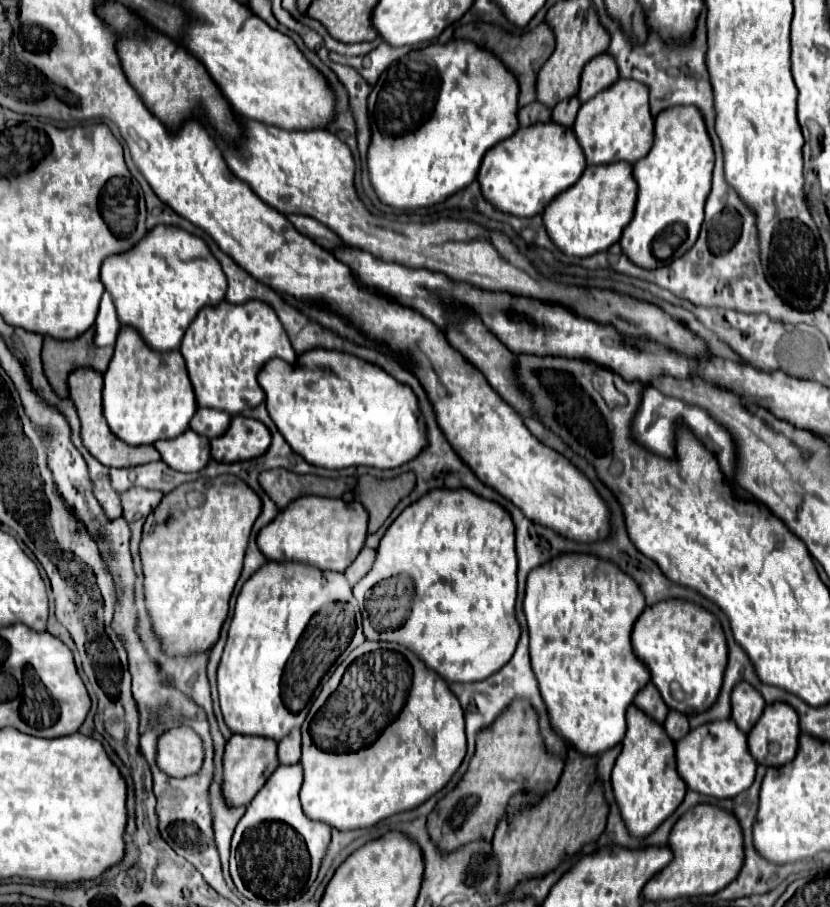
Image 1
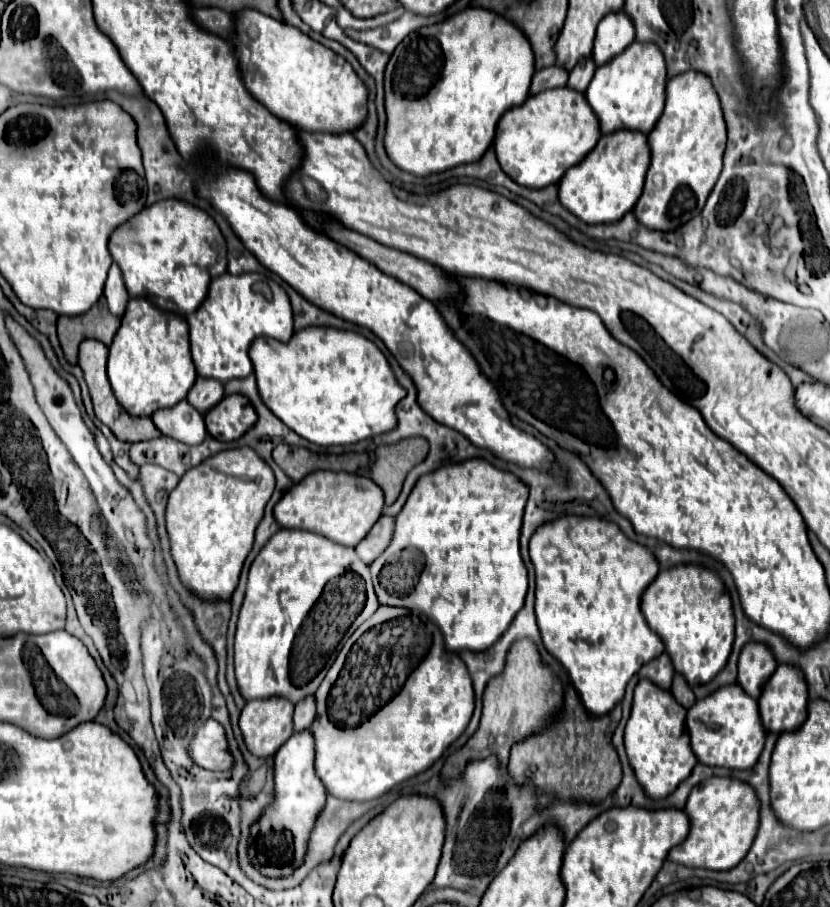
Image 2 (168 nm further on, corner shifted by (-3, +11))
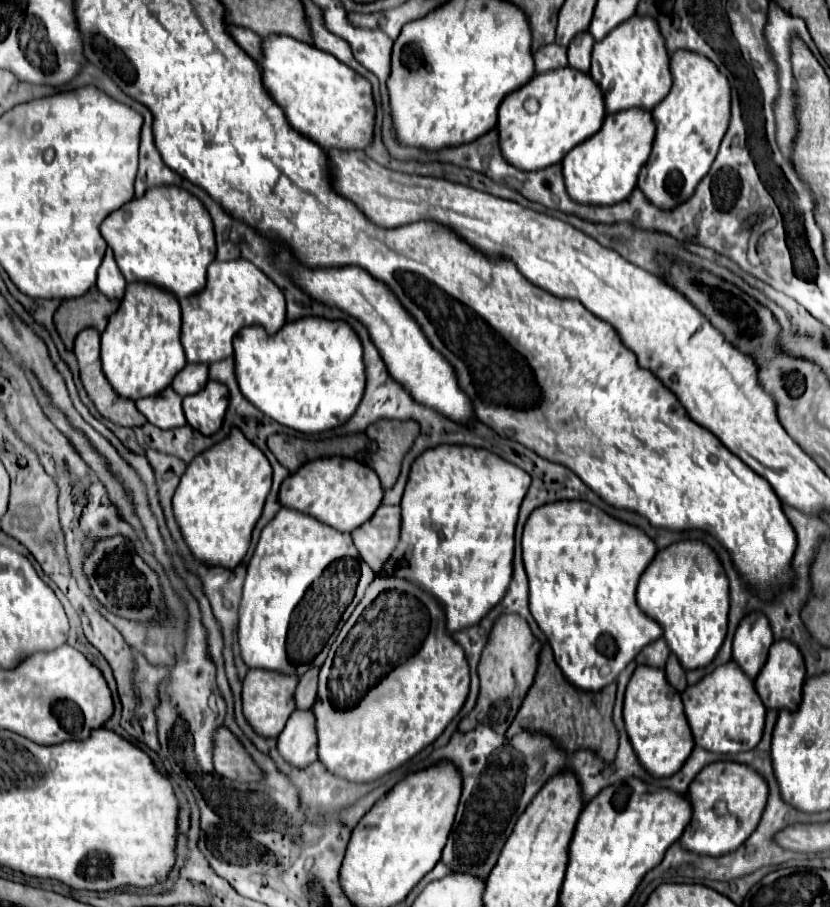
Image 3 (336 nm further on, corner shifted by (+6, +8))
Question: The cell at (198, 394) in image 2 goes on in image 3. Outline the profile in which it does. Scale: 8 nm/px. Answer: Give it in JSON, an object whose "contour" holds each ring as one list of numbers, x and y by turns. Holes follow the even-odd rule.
{"contour":[[188,363,182,371,176,373,172,379,172,387,178,395,186,397,192,393,198,393,208,381,208,367,204,363]]}

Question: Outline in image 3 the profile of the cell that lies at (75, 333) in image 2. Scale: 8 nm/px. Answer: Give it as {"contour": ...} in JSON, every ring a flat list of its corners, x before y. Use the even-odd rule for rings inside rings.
{"contour":[[92,287,82,297,64,299,54,315,54,323,66,349,72,349,76,335,86,327,96,327,98,331,104,331,110,315,118,309,118,305,118,299,106,299,106,295,102,295,96,287]]}

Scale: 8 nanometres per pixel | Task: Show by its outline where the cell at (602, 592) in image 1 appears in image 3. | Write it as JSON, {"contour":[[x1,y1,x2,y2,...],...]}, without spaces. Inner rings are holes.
{"contour":[[556,501,556,503,546,503,536,507,526,525,524,525,524,535,522,535,522,557,524,557,524,567,528,573,528,581,530,581,530,611,536,619,536,623,540,625,540,629,544,631,544,635,548,635,548,641,552,645,556,663,562,667,562,673,566,677,572,679,572,683,576,683,576,687,582,687,586,691,600,691,602,687,606,687,608,683,612,683,620,671,652,641,656,641,658,637,662,637,662,627,660,623,656,623,654,619,650,619,644,611,640,611,638,603,636,603,636,585,640,575,644,573,644,569,650,565,650,561,654,559,654,555,658,553,656,543,636,525,628,525,620,519,610,517,608,513,604,513,600,507,588,503,588,501]]}

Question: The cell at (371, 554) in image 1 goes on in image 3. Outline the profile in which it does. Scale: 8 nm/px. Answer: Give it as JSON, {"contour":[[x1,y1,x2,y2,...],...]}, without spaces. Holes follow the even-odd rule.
{"contour":[[380,505,378,511,352,531,360,557,380,571,400,541,400,505]]}

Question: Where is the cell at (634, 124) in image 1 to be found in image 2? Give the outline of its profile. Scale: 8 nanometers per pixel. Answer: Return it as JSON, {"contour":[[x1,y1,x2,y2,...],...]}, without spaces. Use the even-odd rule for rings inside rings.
{"contour":[[633,42,631,48,623,52,623,56,617,56,615,60,611,60,611,64,603,64,603,68,597,68,589,88,585,90,585,100,589,102,589,106,593,108,599,120,601,134,613,134,619,130,637,130,637,132,649,134,655,122,659,120,659,116,663,114,665,82,667,82,667,76,665,76,663,54,659,52,659,48,655,48,655,44,635,44]]}

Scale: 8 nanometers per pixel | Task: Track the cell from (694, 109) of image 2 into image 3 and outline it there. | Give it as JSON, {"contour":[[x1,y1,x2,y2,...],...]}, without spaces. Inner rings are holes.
{"contour":[[686,49,674,51,670,71,674,85,652,109,656,139,650,159,638,177,638,187,660,209,672,209,694,193,694,187,702,181,706,171,710,171,730,123,730,81,708,57]]}

